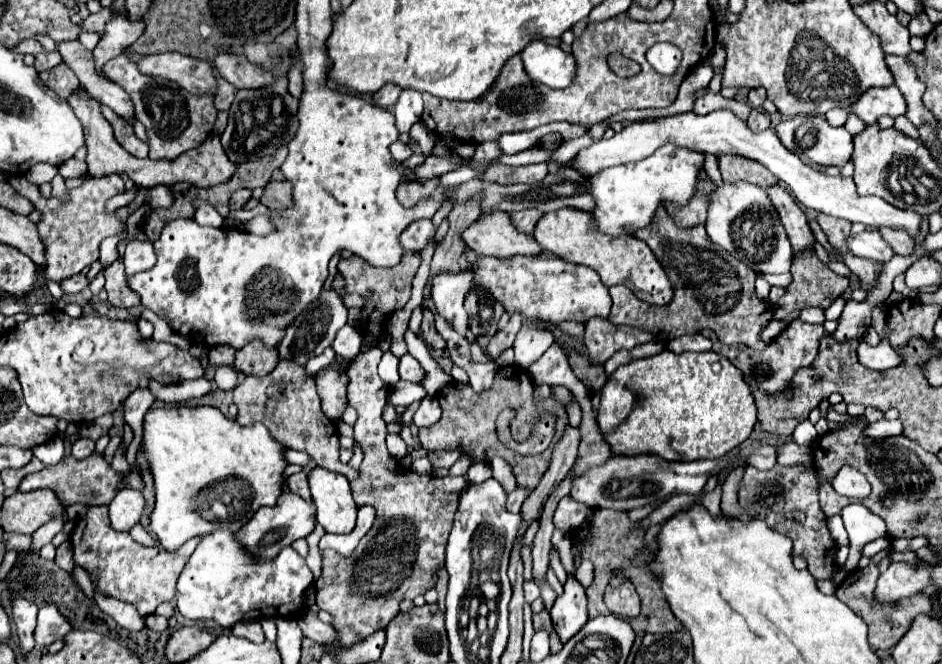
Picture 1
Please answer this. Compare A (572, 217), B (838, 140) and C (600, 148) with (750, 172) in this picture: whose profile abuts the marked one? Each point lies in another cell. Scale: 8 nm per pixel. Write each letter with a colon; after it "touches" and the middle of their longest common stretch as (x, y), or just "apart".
A: apart
B: apart
C: touches (753, 160)

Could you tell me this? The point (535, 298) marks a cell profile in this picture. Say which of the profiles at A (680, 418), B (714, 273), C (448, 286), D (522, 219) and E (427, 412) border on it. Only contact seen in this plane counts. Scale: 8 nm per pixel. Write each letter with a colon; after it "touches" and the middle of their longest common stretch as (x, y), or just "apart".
A: apart
B: touches (612, 303)
C: touches (474, 273)
D: apart
E: apart

